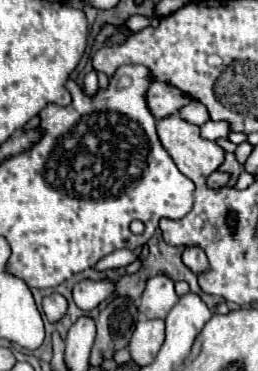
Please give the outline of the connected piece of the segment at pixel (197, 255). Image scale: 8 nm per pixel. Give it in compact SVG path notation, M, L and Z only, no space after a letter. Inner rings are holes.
M187 246L185 252L183 252L183 262L197 274L197 272L203 272L207 268L205 264L205 254L199 246Z

